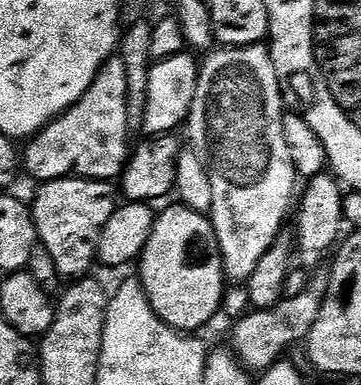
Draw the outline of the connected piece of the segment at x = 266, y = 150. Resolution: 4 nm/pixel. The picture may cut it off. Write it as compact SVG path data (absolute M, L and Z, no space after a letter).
M264 44L248 45L247 47L239 47L238 49L221 47L216 51L210 52L208 57L209 62L207 62L206 65L204 62L204 64L200 66L197 74L197 90L195 91L193 106L189 112L187 130L189 129L189 141L193 144L190 145L192 152L199 155L199 159L209 171L209 178L211 179L211 195L213 196L213 212L211 214L211 220L215 227L217 242L221 248L221 262L225 268L226 278L233 283L245 283L249 276L255 271L255 267L258 266L263 255L267 254L268 249L282 236L283 231L281 231L281 228L285 225L285 216L288 215L289 208L291 208L291 210L294 208L295 195L293 199L293 192L296 191L297 184L299 184L297 168L291 159L291 151L287 147L287 135L283 135L283 119L287 115L285 101L281 98L283 78L275 71L272 52L270 52Z

